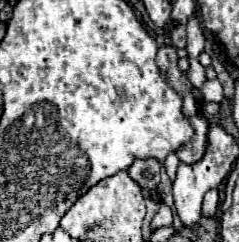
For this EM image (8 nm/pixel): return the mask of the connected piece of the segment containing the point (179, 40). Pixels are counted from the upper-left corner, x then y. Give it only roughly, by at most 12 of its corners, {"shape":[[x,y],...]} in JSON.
{"shape":[[174,25],[170,39],[178,49],[186,47],[186,27]]}

